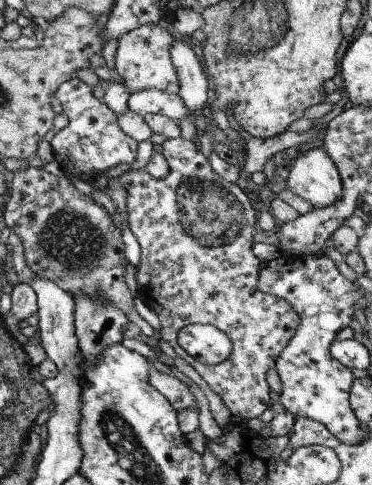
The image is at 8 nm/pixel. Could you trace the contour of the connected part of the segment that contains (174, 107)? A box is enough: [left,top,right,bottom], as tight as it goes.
[128,90,194,120]

